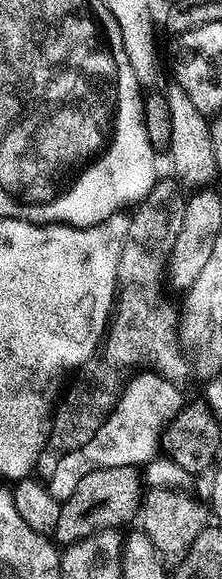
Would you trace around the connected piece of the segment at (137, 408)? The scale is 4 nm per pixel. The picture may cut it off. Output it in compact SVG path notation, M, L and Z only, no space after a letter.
M139 371L127 382L115 408L104 425L95 430L93 439L77 451L69 451L57 463L49 478L49 488L57 500L63 502L73 495L73 490L85 475L105 467L142 467L160 452L160 437L168 422L172 421L185 404L180 386L169 383L154 371Z

